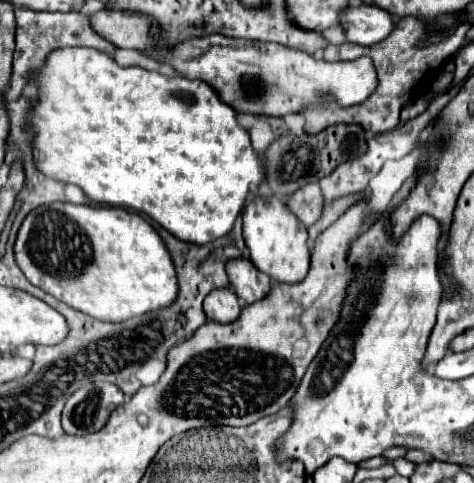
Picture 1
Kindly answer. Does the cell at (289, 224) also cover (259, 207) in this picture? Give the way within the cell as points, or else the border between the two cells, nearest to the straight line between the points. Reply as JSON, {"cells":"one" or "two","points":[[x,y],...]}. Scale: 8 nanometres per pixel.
{"cells":"one","points":[[274,217]]}

